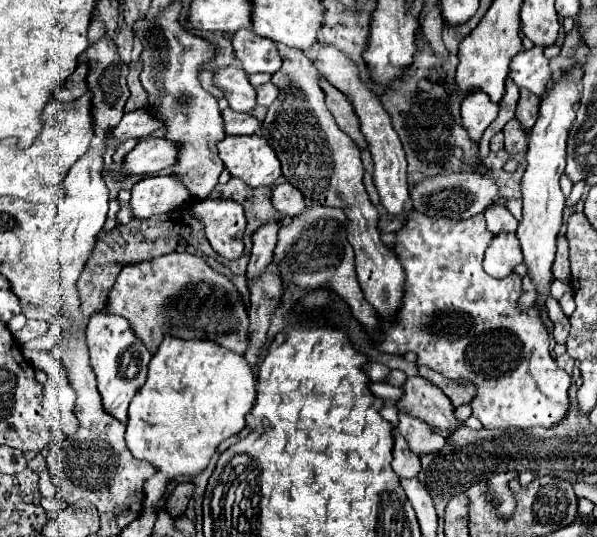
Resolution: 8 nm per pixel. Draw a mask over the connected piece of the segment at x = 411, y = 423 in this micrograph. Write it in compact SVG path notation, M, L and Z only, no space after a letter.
M398 408L398 426L396 426L396 430L408 442L410 450L418 456L440 452L448 444L448 438L436 434L430 424L426 424L420 418L414 418L412 414L408 414L406 410L400 410L400 408Z

